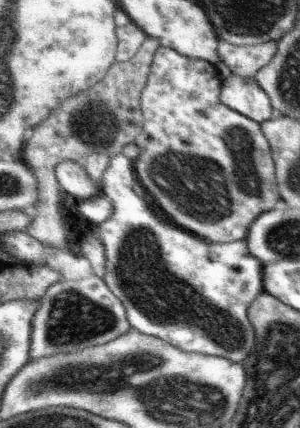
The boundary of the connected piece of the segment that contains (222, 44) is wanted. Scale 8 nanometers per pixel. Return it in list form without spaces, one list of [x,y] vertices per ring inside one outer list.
[[[219,39],[217,55],[232,74],[252,78],[274,58],[278,43],[262,43],[251,47],[236,46]]]

